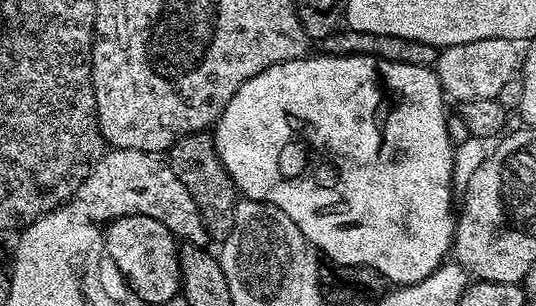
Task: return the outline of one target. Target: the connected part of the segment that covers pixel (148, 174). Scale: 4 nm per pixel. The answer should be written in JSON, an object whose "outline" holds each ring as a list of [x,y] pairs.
{"outline":[[[133,148],[107,150],[76,189],[74,199],[82,205],[81,212],[90,221],[107,223],[119,217],[142,215],[158,220],[185,244],[205,248],[212,239],[202,223],[194,197],[174,175],[172,167],[157,154]]]}

